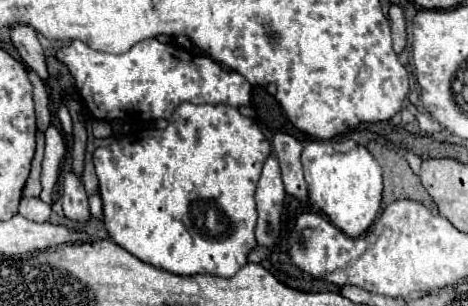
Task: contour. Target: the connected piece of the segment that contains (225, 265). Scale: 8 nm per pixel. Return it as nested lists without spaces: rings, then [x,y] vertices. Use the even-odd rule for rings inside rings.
[[[182,104],[174,110],[172,118],[168,120],[168,128],[164,130],[152,130],[150,136],[134,136],[134,138],[122,138],[112,142],[110,146],[102,146],[94,150],[94,166],[100,180],[100,196],[104,200],[104,222],[106,230],[112,236],[114,242],[118,242],[122,248],[126,248],[130,254],[140,258],[146,264],[152,264],[156,268],[162,268],[166,272],[178,274],[178,276],[196,276],[196,274],[214,274],[222,278],[232,278],[244,264],[250,250],[254,250],[254,222],[256,222],[256,202],[254,202],[254,190],[256,182],[262,172],[262,164],[270,156],[272,148],[260,128],[246,116],[242,116],[234,106],[228,104]],[[214,206],[222,212],[222,216],[214,216]]]

